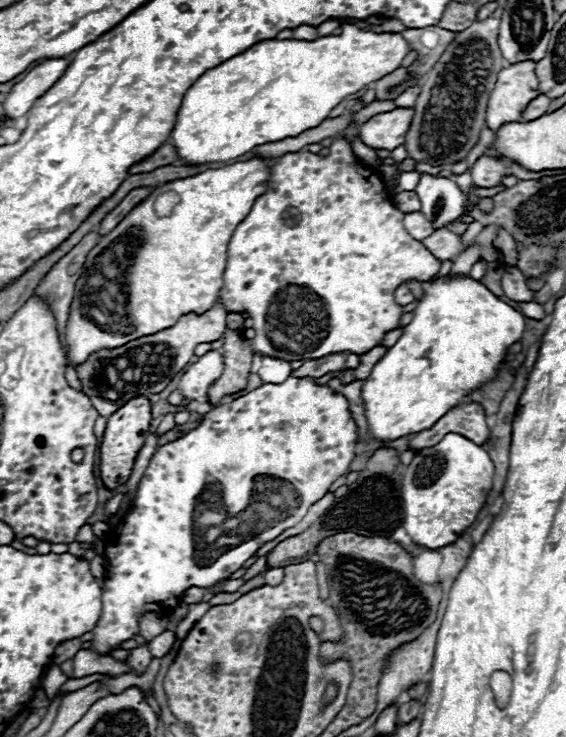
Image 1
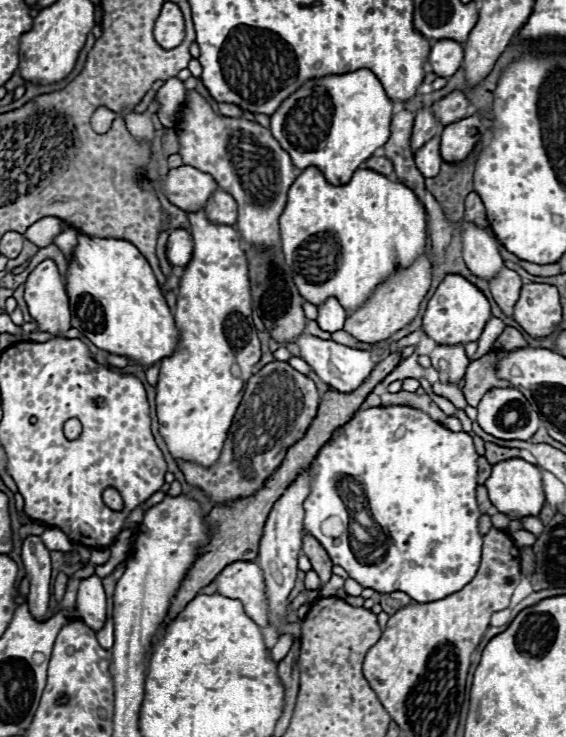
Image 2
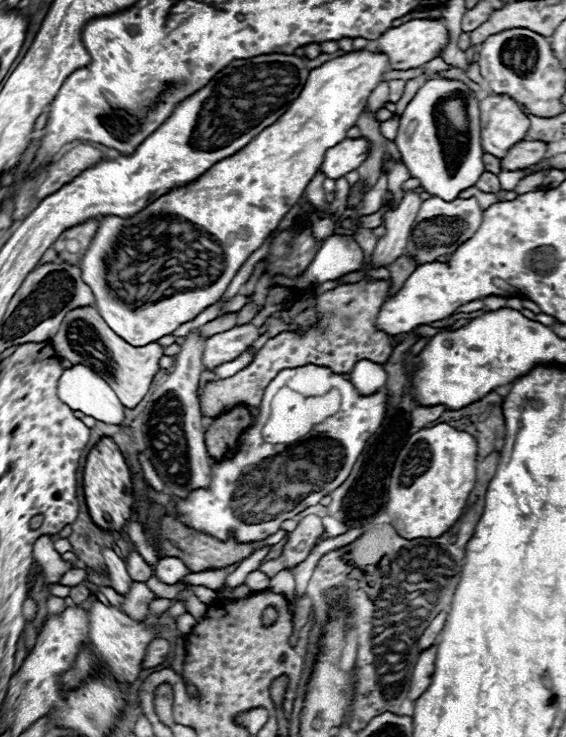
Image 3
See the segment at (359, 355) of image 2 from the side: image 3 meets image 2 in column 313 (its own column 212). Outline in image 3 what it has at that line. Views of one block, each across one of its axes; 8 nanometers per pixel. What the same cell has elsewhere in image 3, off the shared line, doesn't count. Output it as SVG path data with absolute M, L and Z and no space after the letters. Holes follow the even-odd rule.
M242 324L242 326L234 326L226 332L214 334L206 340L204 344L204 352L202 352L202 362L204 368L212 370L224 362L234 360L236 356L240 356L256 338L258 338L258 328L254 324Z

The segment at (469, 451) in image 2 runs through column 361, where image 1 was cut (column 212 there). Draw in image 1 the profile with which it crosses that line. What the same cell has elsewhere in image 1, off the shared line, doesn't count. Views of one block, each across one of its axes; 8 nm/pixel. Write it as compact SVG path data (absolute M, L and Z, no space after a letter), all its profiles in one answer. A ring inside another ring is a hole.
M286 378L280 384L264 384L246 396L240 396L232 400L230 404L222 404L208 414L204 414L204 420L198 428L188 432L186 436L164 444L162 448L156 450L156 454L150 458L150 464L140 480L136 498L132 508L126 512L124 520L110 532L110 536L104 542L106 548L106 580L102 586L102 616L98 624L94 626L94 648L98 652L108 652L112 648L120 648L122 640L132 638L138 634L138 620L144 612L162 612L162 610L172 610L178 606L182 594L190 586L198 588L208 588L216 584L218 580L230 576L236 572L242 562L246 562L264 542L274 540L278 534L284 530L296 526L308 512L308 508L318 502L332 482L336 482L340 476L346 474L350 462L356 456L356 444L358 444L358 426L350 414L350 404L344 398L344 394L332 390L328 384L316 384L312 378Z

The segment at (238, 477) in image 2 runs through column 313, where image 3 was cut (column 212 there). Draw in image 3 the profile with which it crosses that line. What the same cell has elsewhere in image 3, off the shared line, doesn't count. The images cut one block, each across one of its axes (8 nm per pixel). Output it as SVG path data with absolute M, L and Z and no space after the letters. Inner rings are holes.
M360 280L356 284L338 286L320 294L316 300L316 312L322 314L318 326L310 328L306 334L298 334L298 330L284 330L274 338L268 338L268 342L254 354L252 362L246 368L238 370L226 380L208 382L198 396L202 416L212 420L238 404L258 408L264 388L284 368L318 364L338 374L350 374L360 360L386 364L392 354L392 336L376 328L376 316L388 298L388 284L390 282L386 280Z

